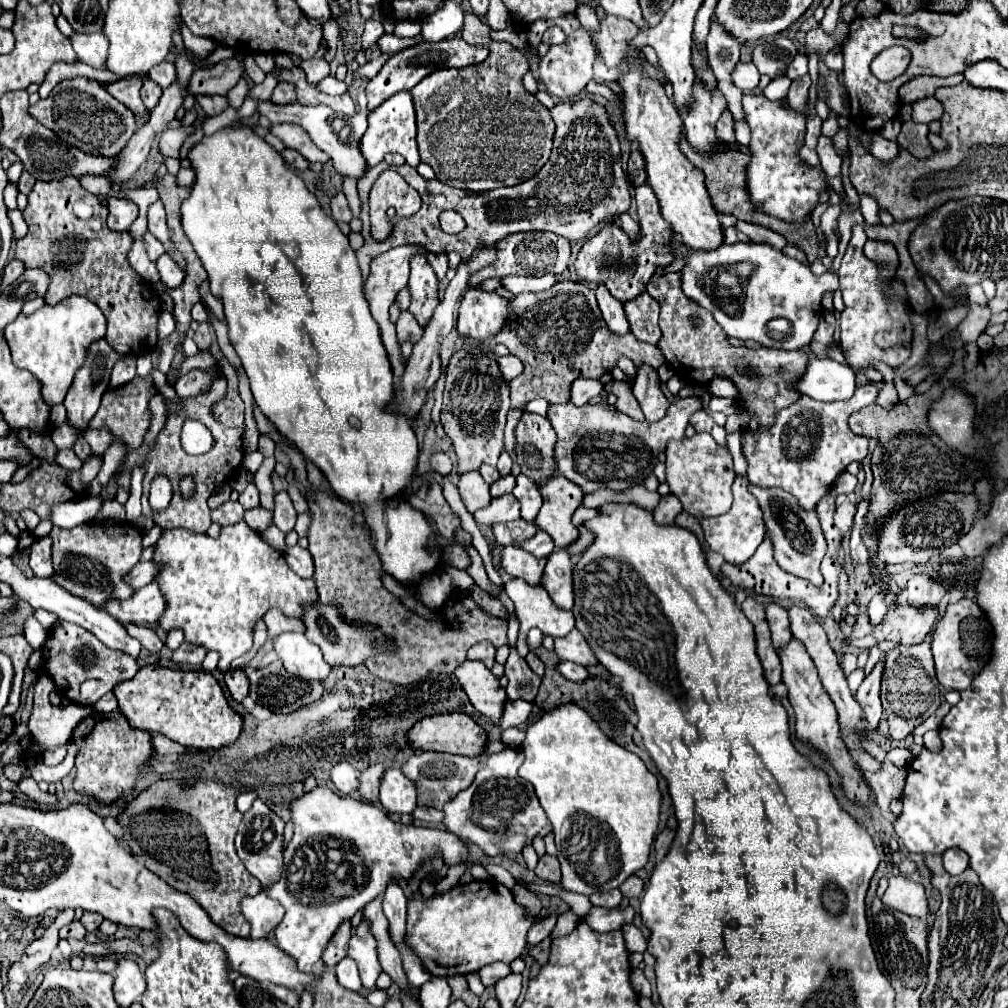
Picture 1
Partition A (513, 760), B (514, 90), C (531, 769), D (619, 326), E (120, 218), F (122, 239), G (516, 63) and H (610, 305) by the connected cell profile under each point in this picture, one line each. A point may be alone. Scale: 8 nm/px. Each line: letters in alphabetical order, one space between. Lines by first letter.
A
B G
C
D H
E
F

